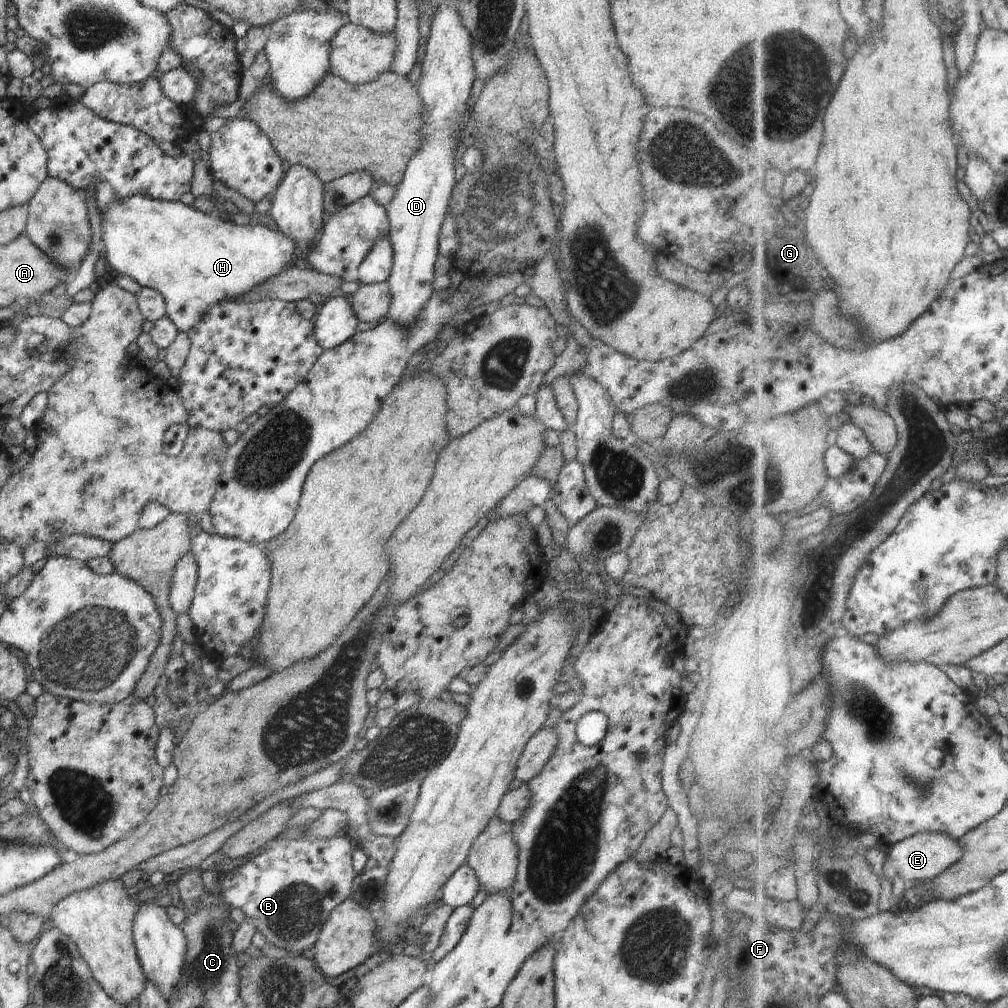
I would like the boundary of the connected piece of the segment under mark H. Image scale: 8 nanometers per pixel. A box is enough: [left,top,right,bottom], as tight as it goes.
[101,195,295,333]

